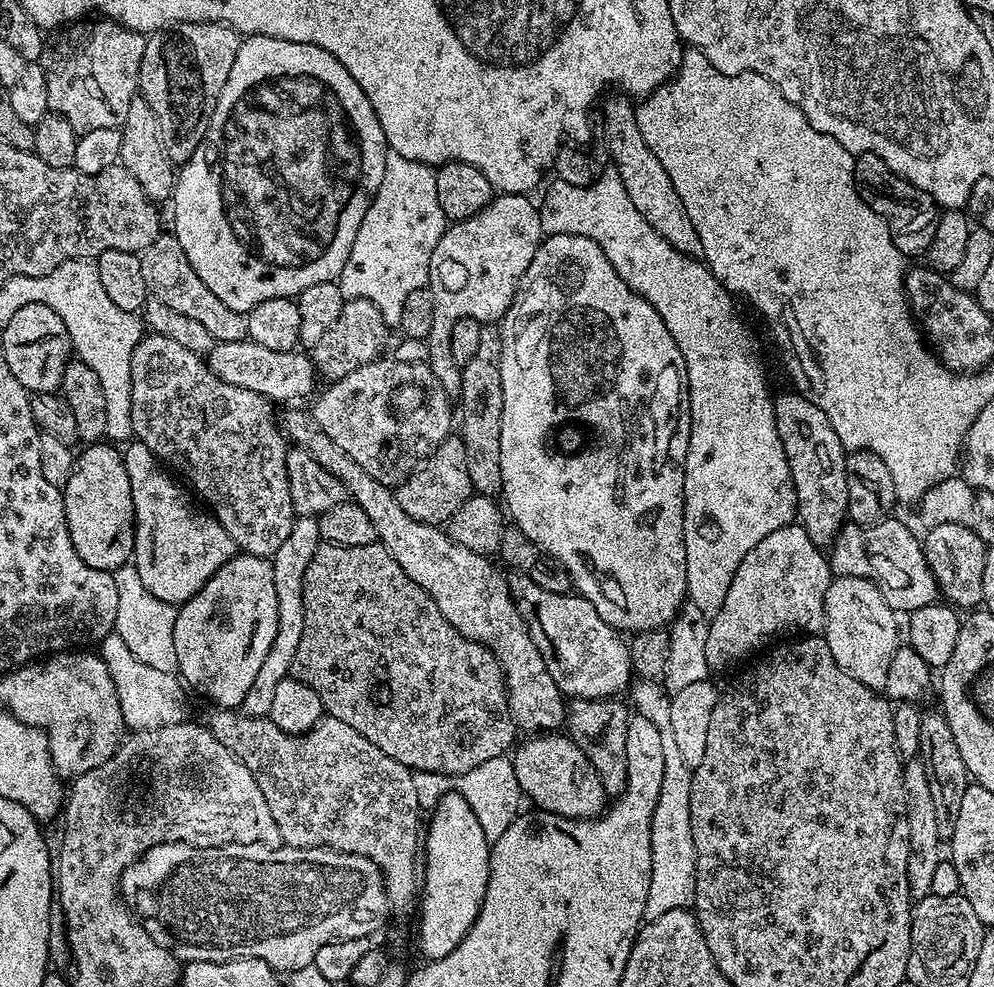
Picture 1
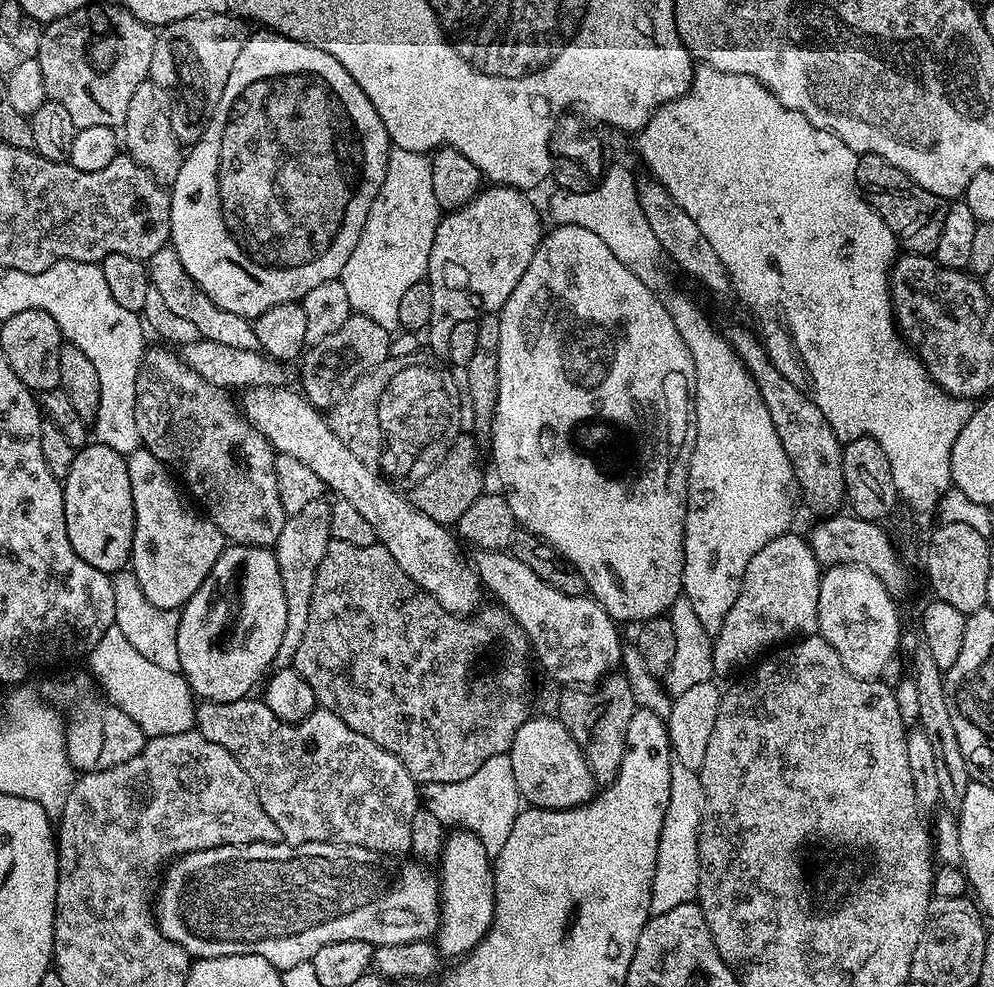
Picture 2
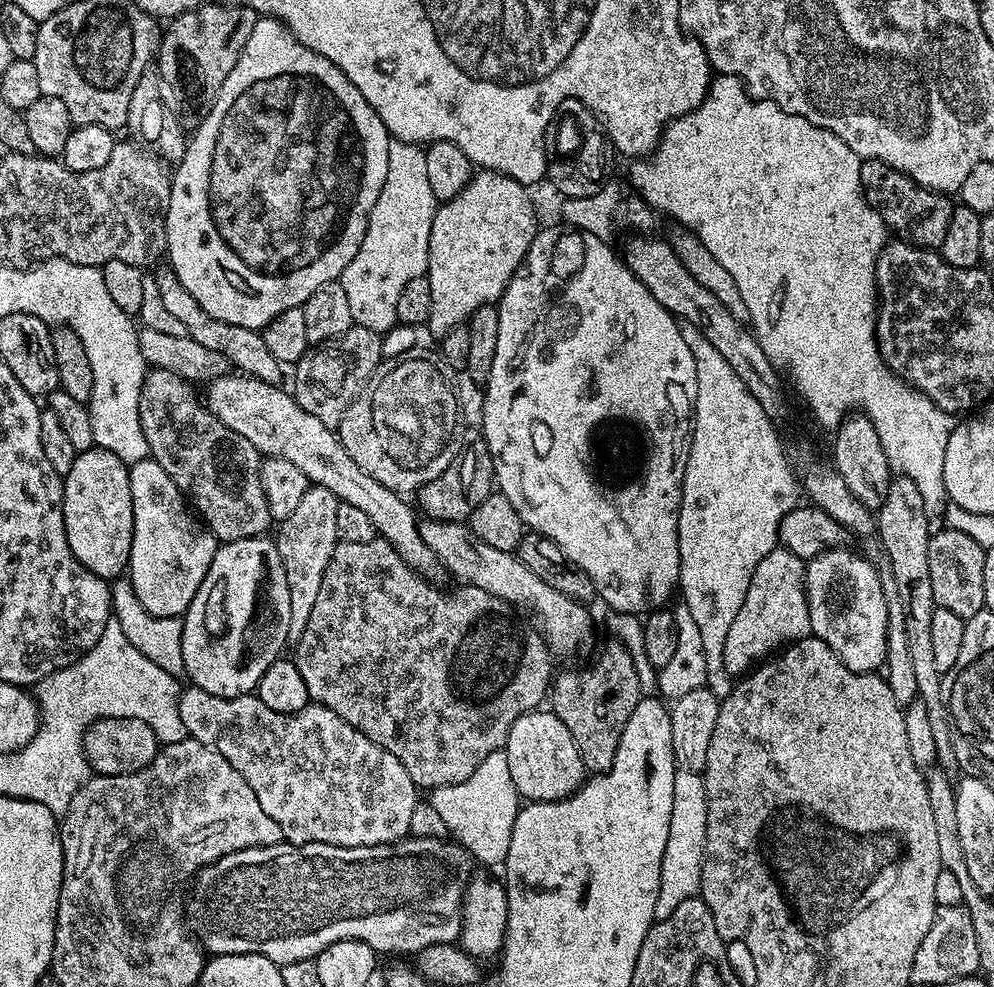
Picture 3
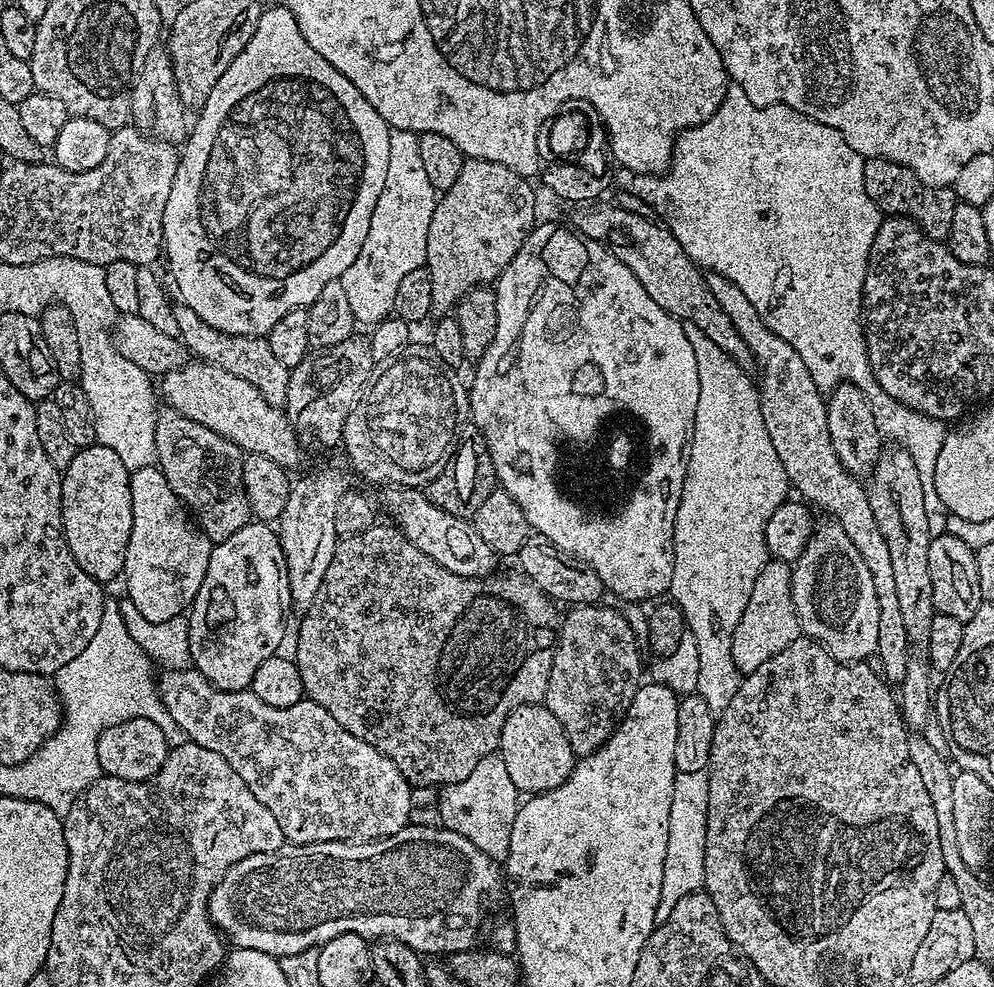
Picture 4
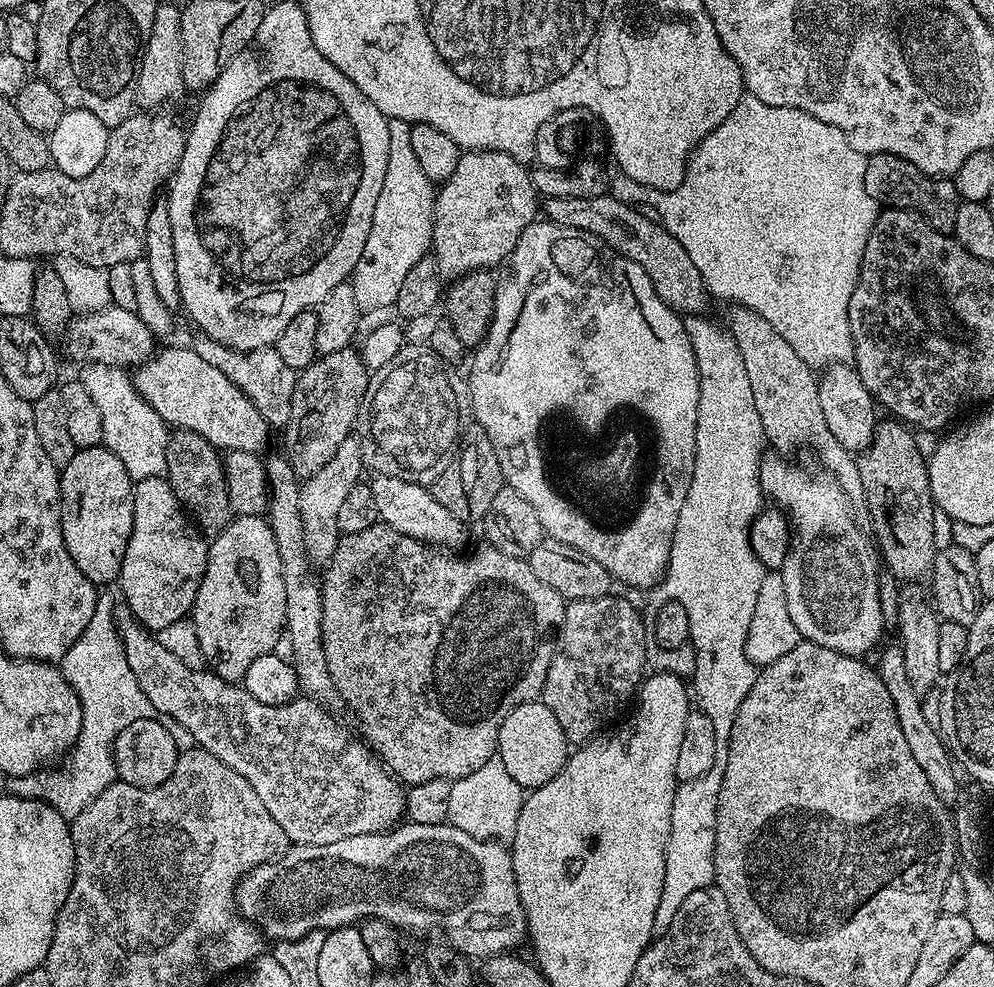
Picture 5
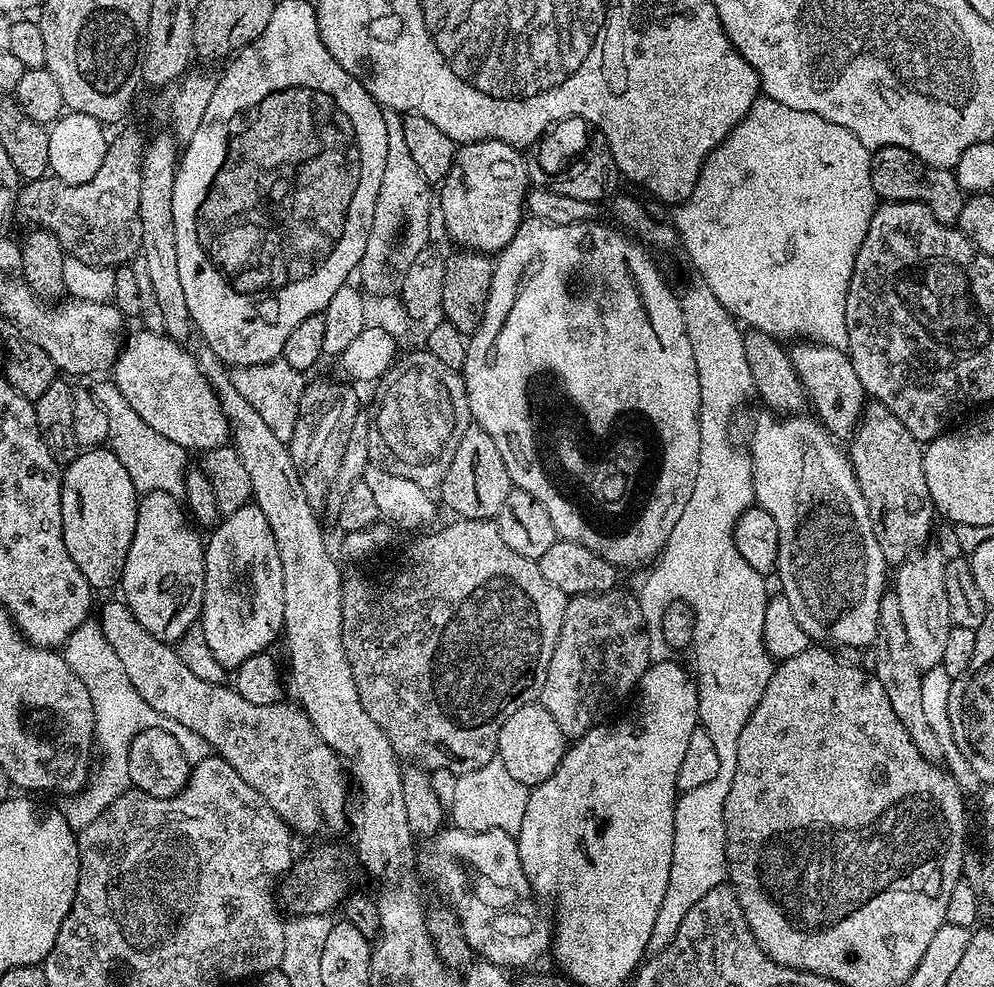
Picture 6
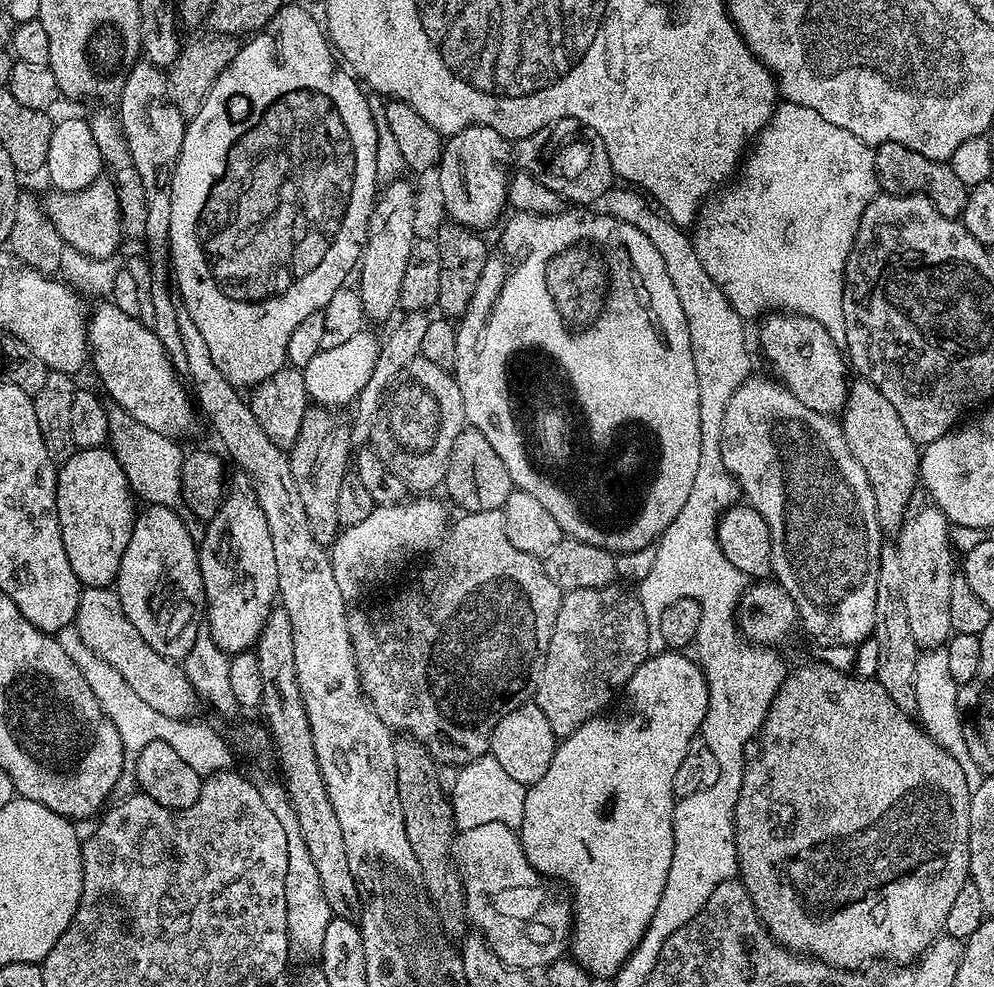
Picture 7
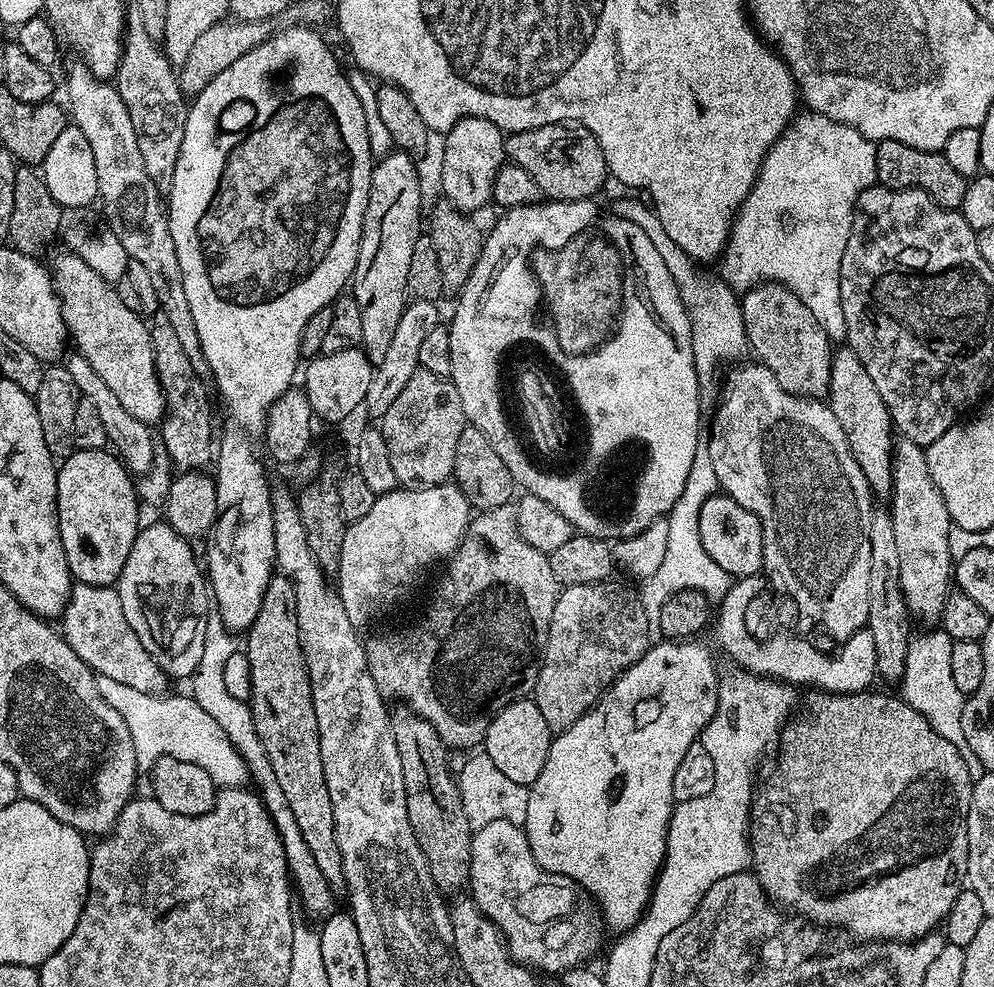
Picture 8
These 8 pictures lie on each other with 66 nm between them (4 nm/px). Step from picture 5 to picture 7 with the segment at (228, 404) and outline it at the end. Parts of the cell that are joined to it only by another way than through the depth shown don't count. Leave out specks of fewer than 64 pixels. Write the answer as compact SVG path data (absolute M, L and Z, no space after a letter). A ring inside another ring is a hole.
M98 304L87 317L90 364L96 367L105 390L112 395L111 403L126 410L142 426L158 430L158 434L173 438L186 435L196 424L198 408L185 381L176 377L177 369L172 367L162 342L158 342L151 327L130 314L122 314L116 304Z

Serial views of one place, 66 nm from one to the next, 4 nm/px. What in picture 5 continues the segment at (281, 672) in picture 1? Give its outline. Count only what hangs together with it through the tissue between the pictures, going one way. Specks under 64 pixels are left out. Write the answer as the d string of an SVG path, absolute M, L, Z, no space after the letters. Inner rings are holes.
M350 435L346 442L342 442L342 446L338 446L334 458L330 458L330 462L326 462L326 466L322 466L318 474L307 477L300 485L298 510L302 518L304 545L308 551L308 559L313 565L324 566L332 559L336 543L342 535L338 530L338 510L346 494L350 494L355 484L361 483L363 462L360 441L355 435Z

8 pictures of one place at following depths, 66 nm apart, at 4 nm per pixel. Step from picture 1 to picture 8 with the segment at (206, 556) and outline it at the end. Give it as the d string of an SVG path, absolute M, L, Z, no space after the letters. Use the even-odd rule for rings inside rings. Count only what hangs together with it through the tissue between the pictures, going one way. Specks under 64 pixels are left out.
M166 522L160 524L145 523L130 546L126 566L118 581L118 591L122 598L122 614L130 622L130 630L138 634L138 642L146 646L150 658L168 677L191 677L196 669L198 658L202 656L202 646L206 638L206 626L210 619L210 589L206 583L205 573L196 565L196 556L190 549L184 548L185 537L178 535Z

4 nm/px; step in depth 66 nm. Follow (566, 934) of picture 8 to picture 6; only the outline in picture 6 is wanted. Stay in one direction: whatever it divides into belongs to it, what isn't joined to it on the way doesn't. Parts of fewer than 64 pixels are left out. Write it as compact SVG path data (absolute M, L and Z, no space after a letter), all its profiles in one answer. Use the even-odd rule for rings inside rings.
M445 826L431 837L427 844L428 853L424 856L424 864L432 868L432 876L440 883L441 890L456 899L456 917L464 928L466 942L479 959L498 964L505 970L513 970L512 968L520 968L523 964L524 967L531 965L532 961L549 951L554 936L550 931L549 921L547 924L536 909L537 901L518 858L515 835L504 833L500 829L467 832L464 829Z

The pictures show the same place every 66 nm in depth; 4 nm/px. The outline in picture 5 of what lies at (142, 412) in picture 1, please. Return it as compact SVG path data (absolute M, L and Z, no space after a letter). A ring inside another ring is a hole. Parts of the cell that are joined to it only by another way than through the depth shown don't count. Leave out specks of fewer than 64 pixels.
M176 430L168 437L166 466L166 479L172 484L174 494L183 504L184 511L201 533L215 538L234 519L221 453L210 442L206 442L206 438L193 432Z

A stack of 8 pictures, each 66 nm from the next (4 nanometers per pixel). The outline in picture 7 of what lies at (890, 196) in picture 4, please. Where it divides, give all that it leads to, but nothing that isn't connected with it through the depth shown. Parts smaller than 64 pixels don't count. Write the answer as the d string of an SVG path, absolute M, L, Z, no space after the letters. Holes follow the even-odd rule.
M898 142L877 144L874 151L876 182L881 193L889 196L924 196L938 206L938 214L951 220L963 217L969 189L960 181L958 174L954 174L951 163L931 160L918 154L918 150L910 150L910 146L902 146Z

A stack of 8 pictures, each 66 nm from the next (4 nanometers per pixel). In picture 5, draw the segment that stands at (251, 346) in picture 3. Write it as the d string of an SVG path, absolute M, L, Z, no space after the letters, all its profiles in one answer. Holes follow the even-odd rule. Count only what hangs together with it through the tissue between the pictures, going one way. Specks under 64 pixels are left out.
M200 334L197 337L194 347L198 358L210 362L210 366L218 366L218 370L222 370L222 374L226 374L226 378L230 378L230 382L234 382L234 386L238 386L242 394L246 394L258 414L262 414L273 429L283 429L290 418L290 402L294 402L297 369L286 366L286 362L278 358L275 347L239 352L237 348L214 342L209 336Z

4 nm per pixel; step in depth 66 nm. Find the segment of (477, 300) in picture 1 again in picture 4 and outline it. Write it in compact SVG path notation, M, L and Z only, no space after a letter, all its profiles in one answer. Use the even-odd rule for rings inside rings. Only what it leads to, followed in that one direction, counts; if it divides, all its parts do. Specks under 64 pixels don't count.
M465 159L462 174L458 174L454 186L437 199L434 218L430 218L430 234L426 234L426 267L432 287L433 313L451 313L466 293L496 281L514 254L518 254L522 242L526 242L538 223L536 192L528 184L531 183L525 177L498 162Z

